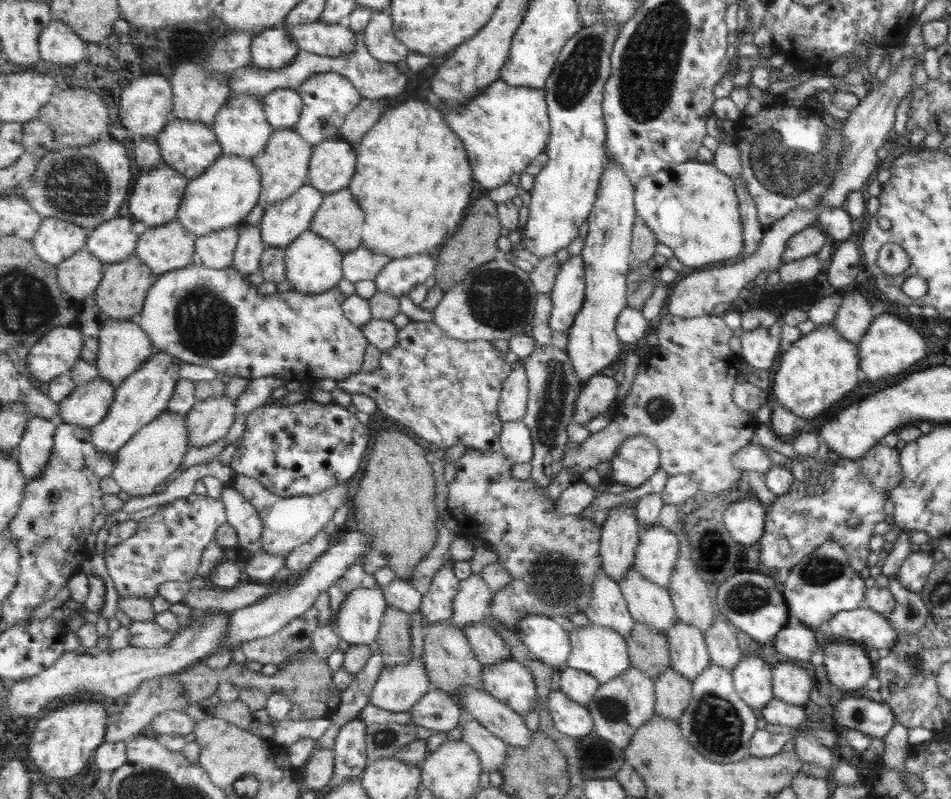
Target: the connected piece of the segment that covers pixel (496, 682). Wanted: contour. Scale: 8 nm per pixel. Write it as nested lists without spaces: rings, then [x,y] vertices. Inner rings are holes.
[[[509,659],[482,668],[486,691],[523,716],[535,708],[538,690],[528,666]]]

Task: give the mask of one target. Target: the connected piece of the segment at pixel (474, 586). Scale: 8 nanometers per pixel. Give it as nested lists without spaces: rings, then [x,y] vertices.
[[[481,573],[472,574],[460,583],[460,589],[454,600],[453,624],[461,630],[467,625],[485,622],[492,612],[493,591]]]

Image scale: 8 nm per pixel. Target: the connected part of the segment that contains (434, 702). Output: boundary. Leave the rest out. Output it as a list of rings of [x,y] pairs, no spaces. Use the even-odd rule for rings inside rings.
[[[434,687],[413,708],[409,714],[414,724],[434,732],[451,732],[460,726],[463,708],[449,693]]]

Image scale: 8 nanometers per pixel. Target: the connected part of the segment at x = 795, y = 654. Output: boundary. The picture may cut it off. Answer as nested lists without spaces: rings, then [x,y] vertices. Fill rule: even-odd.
[[[788,616],[785,626],[773,637],[771,646],[775,652],[791,660],[809,660],[817,650],[819,636],[813,630],[807,630],[794,616]]]

